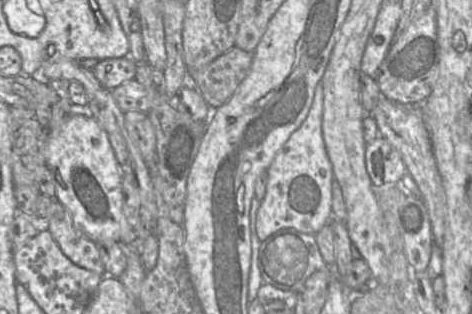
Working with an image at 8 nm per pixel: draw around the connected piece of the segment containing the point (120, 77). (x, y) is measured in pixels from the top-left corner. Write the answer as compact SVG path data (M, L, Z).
M130 56L100 60L92 69L101 85L109 90L134 79L136 71L137 63Z

